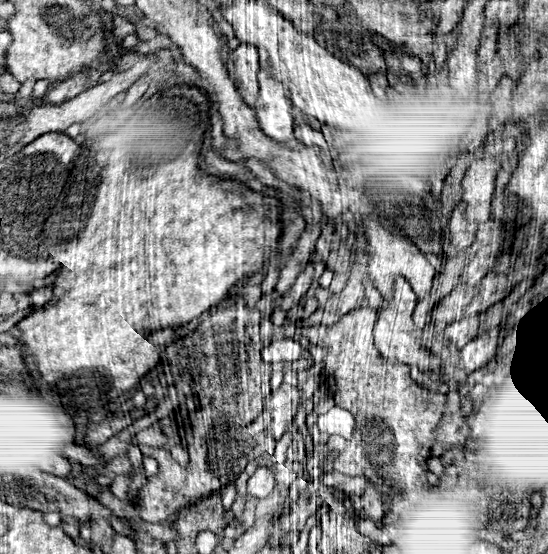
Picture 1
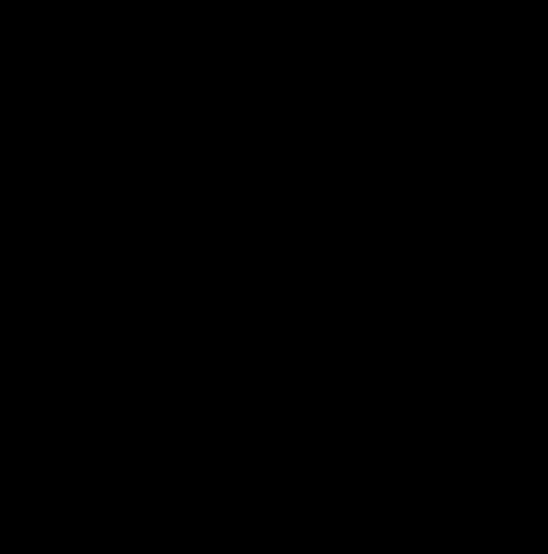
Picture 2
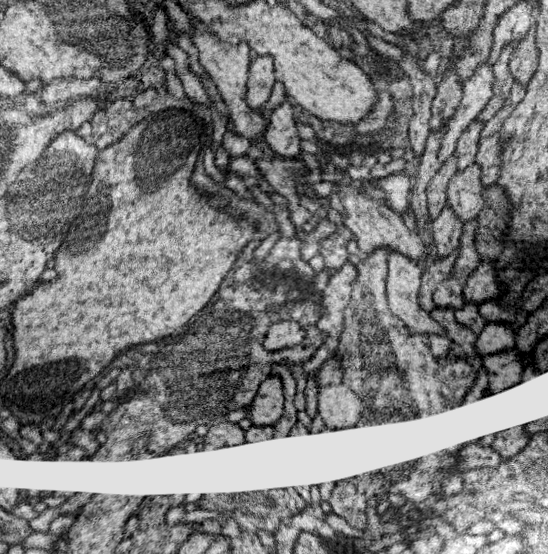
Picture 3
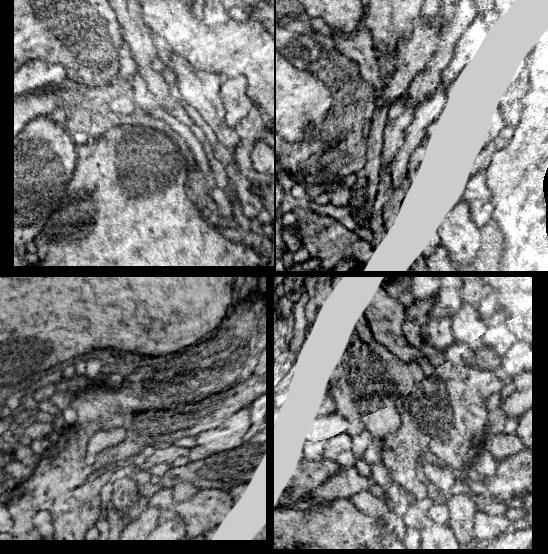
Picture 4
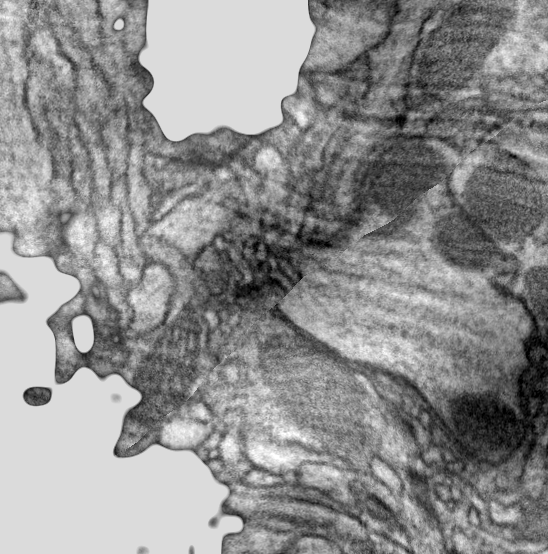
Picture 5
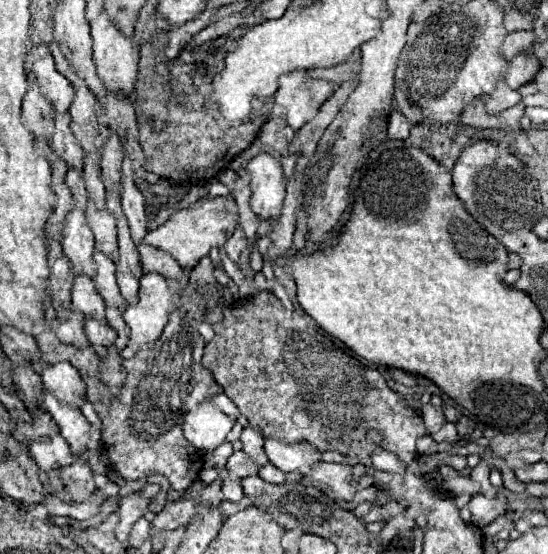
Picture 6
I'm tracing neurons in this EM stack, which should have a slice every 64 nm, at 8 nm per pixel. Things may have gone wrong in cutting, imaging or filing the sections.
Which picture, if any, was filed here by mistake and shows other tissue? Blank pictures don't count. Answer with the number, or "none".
none

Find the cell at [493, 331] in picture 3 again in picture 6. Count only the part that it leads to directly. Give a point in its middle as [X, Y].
[61, 380]

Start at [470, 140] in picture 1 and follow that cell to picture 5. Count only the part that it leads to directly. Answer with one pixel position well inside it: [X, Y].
[81, 182]

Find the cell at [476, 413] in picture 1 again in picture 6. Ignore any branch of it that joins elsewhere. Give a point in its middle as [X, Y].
[49, 456]

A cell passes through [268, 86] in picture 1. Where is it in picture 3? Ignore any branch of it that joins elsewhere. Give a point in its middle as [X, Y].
[282, 136]

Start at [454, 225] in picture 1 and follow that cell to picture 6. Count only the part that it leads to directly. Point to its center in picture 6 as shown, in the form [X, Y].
[106, 284]

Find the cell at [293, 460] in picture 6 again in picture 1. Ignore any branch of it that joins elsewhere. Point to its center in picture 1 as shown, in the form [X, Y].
[283, 408]

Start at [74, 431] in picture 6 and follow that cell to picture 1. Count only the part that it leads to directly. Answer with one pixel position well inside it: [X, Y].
[479, 384]

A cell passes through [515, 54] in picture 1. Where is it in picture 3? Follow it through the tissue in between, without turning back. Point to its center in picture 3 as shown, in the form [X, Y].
[524, 61]

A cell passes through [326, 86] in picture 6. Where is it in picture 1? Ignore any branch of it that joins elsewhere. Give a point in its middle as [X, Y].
[246, 60]

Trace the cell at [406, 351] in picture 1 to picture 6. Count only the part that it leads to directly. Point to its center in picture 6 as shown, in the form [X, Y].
[158, 296]

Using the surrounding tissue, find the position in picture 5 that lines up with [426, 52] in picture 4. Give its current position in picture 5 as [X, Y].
[91, 43]

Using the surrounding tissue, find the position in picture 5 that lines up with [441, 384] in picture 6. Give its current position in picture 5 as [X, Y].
[428, 398]

